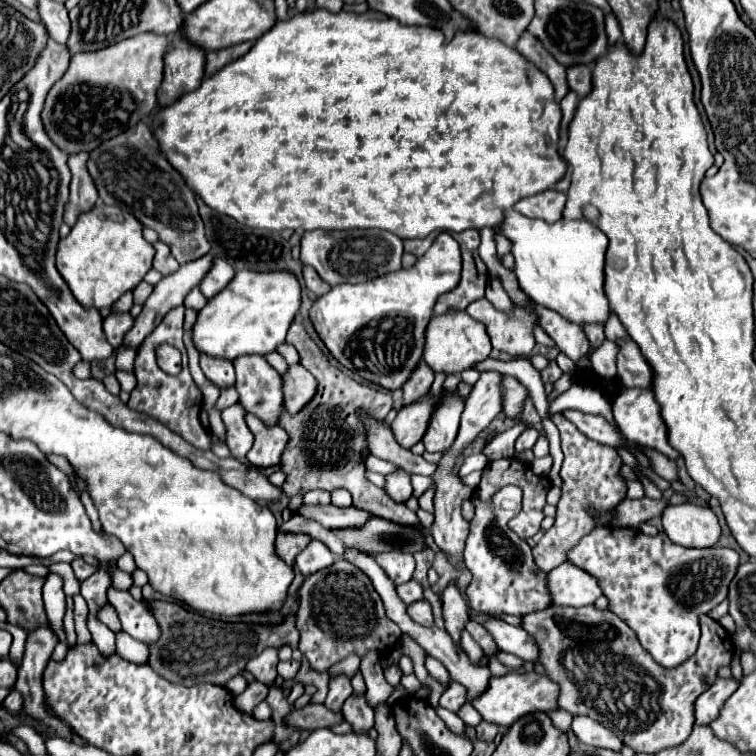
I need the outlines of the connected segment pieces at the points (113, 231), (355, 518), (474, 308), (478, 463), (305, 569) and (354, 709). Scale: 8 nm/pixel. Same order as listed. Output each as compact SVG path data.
M99 202L91 212L79 216L77 224L71 228L67 238L59 240L55 266L83 308L95 308L95 310L111 308L127 290L133 290L151 270L155 248L143 238L141 230L143 226L131 214L119 210L119 206L107 206Z
M301 504L299 514L311 520L317 520L319 524L323 524L325 528L333 528L333 530L345 530L345 528L359 528L363 526L371 514L367 510L349 506L349 508L339 508L333 504L327 506L309 506L309 504Z
M487 298L471 302L465 312L485 326L495 350L511 356L529 356L533 350L533 326L537 324L537 316L533 312L527 314L527 310L519 308L507 316L497 312Z
M467 456L463 462L461 462L461 466L459 466L459 476L467 476L467 474L471 474L471 472L475 472L475 470L483 470L487 466L487 458L485 456Z
M311 540L309 546L297 556L297 566L303 572L303 576L311 576L317 570L323 570L327 566L331 566L335 562L335 556L329 552L329 548L319 542L319 540Z
M351 696L347 698L347 702L343 704L343 718L345 722L351 724L355 734L367 734L375 720L373 720L373 710L367 706L365 696Z

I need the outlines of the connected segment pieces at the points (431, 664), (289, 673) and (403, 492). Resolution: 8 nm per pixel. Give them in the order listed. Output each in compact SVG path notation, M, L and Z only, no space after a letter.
M425 656L425 668L429 670L429 674L431 676L435 676L439 682L449 682L451 678L447 676L447 672L445 672L445 668L443 668L443 664L439 664L435 658L431 658L431 656Z
M295 660L279 662L279 666L277 666L277 672L279 672L283 678L295 678L297 670L299 670L299 662L295 662Z
M399 470L397 474L391 474L387 476L387 488L385 492L397 500L397 502L405 502L411 494L413 494L413 488L411 488L411 482L409 482L409 474Z

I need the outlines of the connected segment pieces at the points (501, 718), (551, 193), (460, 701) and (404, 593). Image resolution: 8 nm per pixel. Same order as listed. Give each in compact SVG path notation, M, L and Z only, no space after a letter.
M509 672L501 678L491 678L489 690L479 696L473 706L475 710L479 710L479 714L483 716L483 720L499 724L499 726L511 726L513 722L517 722L519 718L533 714L533 712L553 712L559 708L559 684L553 682L551 678L547 678L545 674L537 674L537 672Z
M549 188L541 194L523 198L515 206L515 210L519 214L527 216L527 218L533 218L533 220L539 218L539 220L545 220L545 222L557 222L561 218L563 206L565 206L565 194Z
M451 682L451 684L449 684L449 690L441 696L439 706L441 706L441 708L447 708L447 710L451 710L451 712L459 712L459 708L465 704L465 696L467 696L467 690L465 690L461 684Z
M409 580L409 582L401 584L401 586L397 586L397 592L399 592L399 596L401 596L401 600L405 604L413 604L415 600L423 598L423 586L419 582L415 582L415 580Z

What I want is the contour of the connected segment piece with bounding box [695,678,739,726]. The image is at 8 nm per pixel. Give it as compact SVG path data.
M717 678L717 682L707 692L703 692L695 702L695 724L709 726L719 716L723 702L727 702L727 698L737 690L737 686L739 684L733 678Z

